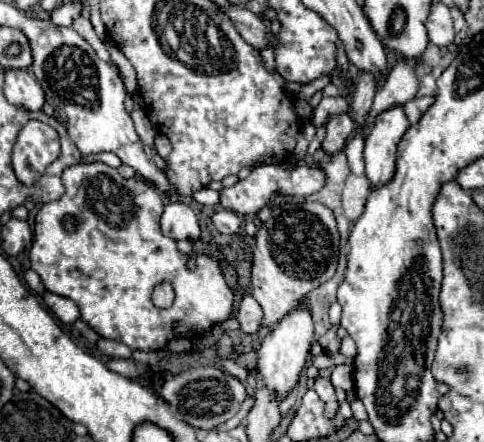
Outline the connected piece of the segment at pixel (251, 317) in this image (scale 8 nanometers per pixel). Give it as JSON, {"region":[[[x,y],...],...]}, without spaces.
{"region":[[[243,295],[237,309],[237,321],[241,323],[241,331],[249,335],[257,333],[261,329],[261,319],[263,319],[263,313],[259,303],[253,299],[253,295]]]}

